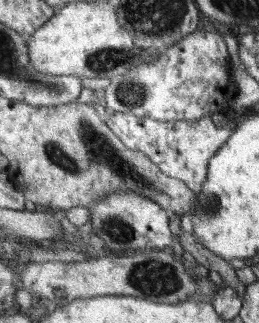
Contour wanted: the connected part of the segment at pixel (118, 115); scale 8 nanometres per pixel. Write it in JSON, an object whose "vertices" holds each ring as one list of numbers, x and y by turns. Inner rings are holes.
{"vertices":[[114,111,105,121,114,132,130,148,144,152,148,158,161,168,170,178,182,179,186,186,195,193,202,189,209,172,210,159,230,140,230,133,234,133,236,121,229,124,215,125,210,116,200,120,186,121,158,121,148,117,138,117,126,111]]}

